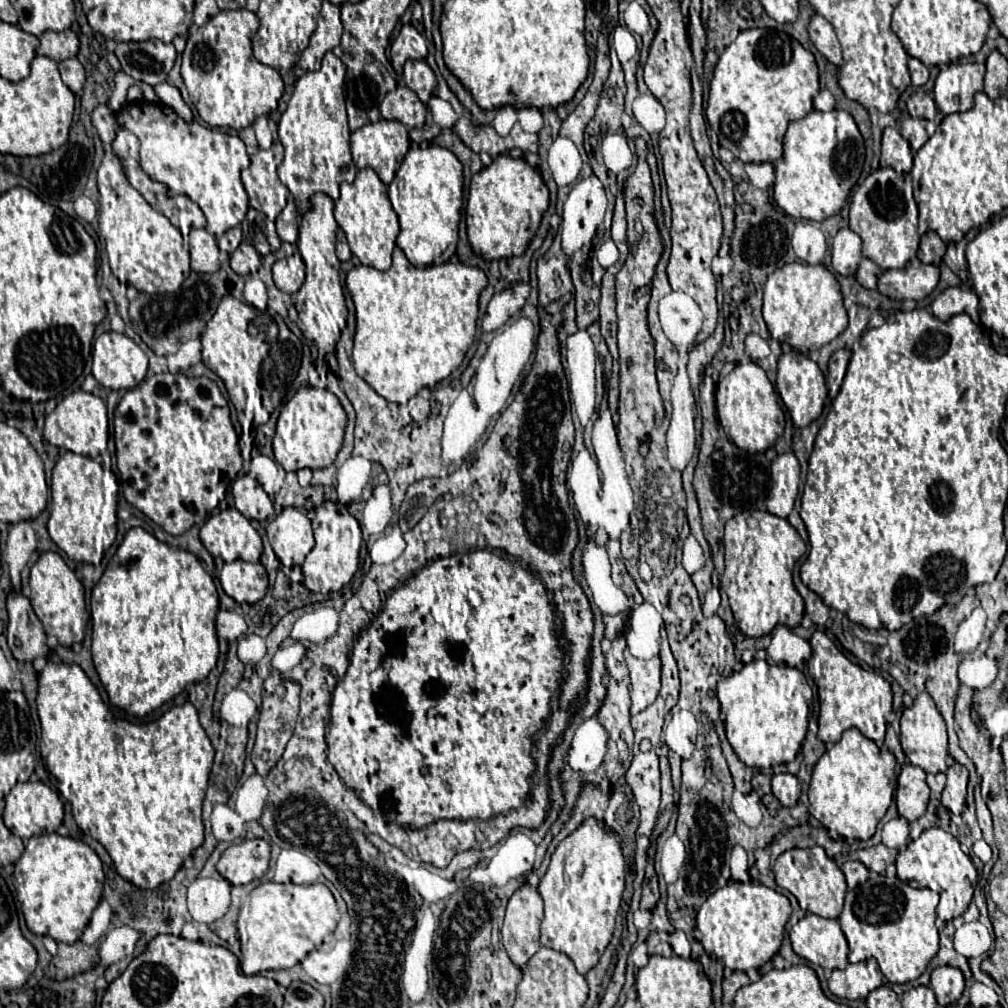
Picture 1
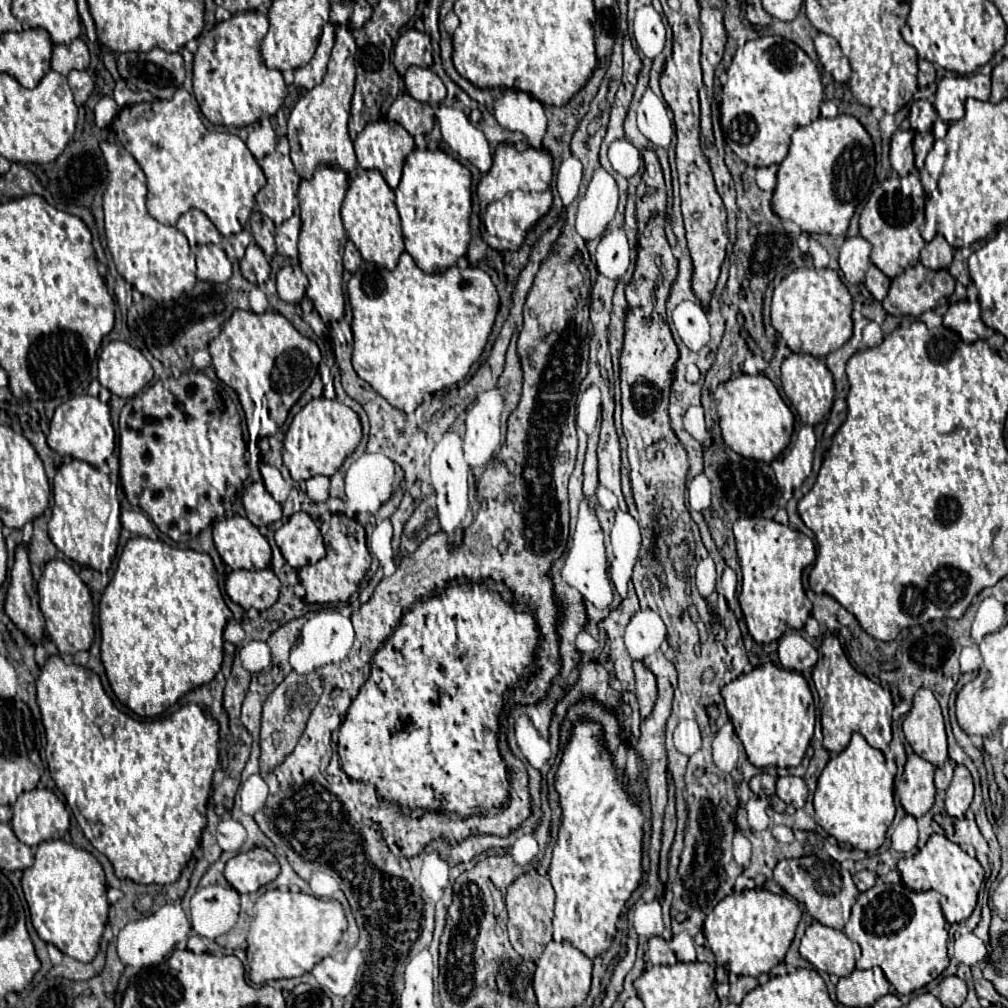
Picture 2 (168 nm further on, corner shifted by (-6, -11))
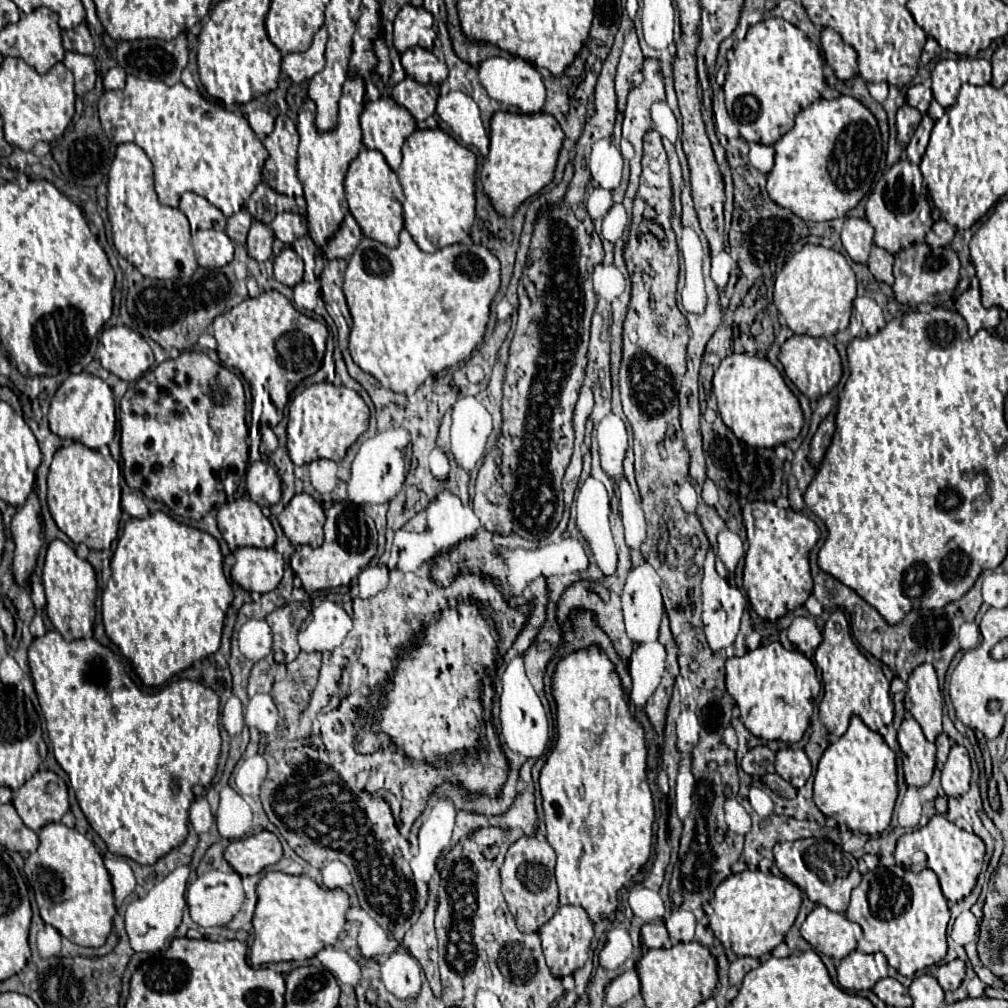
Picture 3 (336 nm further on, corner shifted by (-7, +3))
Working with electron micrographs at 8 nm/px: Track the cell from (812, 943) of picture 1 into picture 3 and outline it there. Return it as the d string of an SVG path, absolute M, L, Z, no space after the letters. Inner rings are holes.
M817 905L801 925L801 935L817 953L843 959L856 948L857 938L862 937L863 931L843 913L833 913Z

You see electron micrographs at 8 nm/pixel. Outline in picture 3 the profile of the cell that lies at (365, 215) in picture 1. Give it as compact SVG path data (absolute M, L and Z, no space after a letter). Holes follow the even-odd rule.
M361 149L357 159L351 161L347 177L345 177L345 195L349 201L349 211L357 219L365 237L381 241L387 247L399 245L399 231L403 229L403 209L395 191L399 191L399 179L395 171L387 165L385 157L379 151Z

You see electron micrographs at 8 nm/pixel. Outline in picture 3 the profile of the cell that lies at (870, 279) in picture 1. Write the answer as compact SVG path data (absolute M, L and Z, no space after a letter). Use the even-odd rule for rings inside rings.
M873 247L871 249L871 255L869 255L869 271L873 273L873 277L877 281L883 281L887 285L893 285L893 273L891 273L891 267L893 267L893 255L887 251L887 249L881 249L881 247Z

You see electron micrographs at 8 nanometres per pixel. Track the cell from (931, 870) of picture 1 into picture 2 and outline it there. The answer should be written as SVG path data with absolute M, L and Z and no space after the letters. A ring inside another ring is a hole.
M932 835L926 843L926 847L918 849L912 857L904 857L898 861L898 871L902 881L910 889L934 889L940 893L940 905L944 917L948 923L960 923L966 921L974 907L978 891L984 883L984 869L982 865L964 853L956 843L948 841L944 835Z

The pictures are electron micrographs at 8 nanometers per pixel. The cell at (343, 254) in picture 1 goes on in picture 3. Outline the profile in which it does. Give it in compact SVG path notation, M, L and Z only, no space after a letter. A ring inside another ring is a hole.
M351 213L345 215L341 227L335 231L335 235L323 245L323 255L325 259L349 259L363 239L363 233L359 229L359 223Z

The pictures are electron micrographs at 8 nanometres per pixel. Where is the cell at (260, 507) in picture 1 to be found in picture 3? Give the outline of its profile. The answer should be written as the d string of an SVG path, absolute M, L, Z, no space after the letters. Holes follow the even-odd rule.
M255 461L247 469L247 493L261 507L271 507L281 499L281 479L273 465Z

